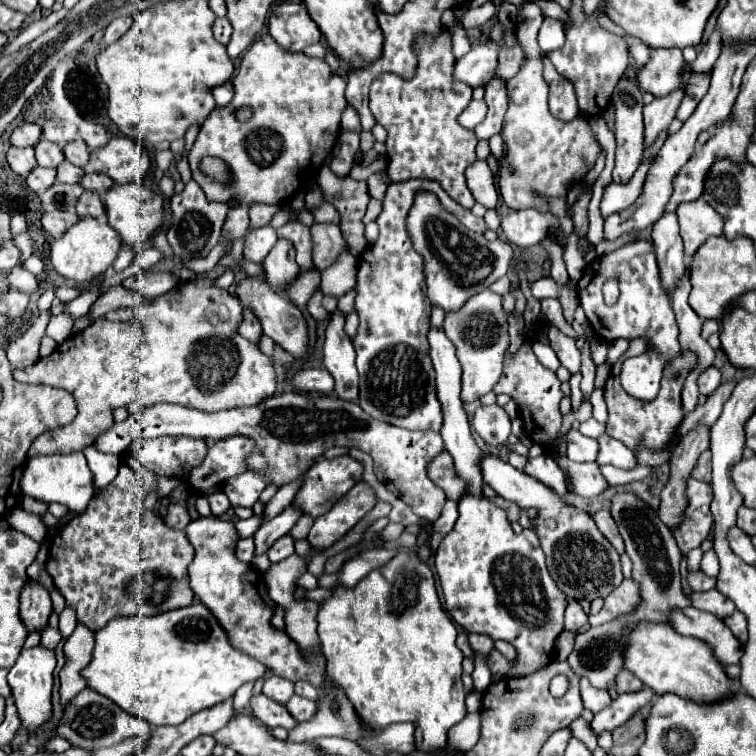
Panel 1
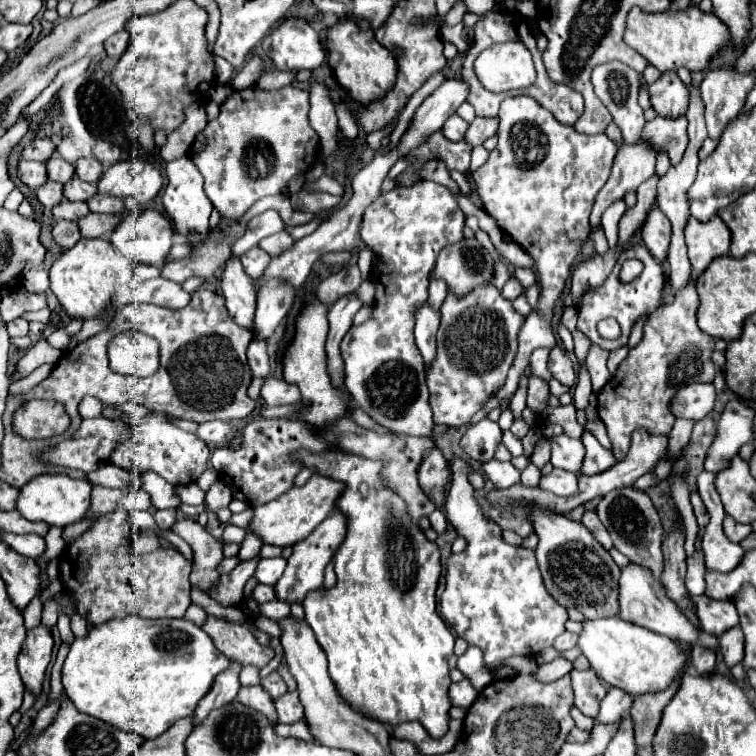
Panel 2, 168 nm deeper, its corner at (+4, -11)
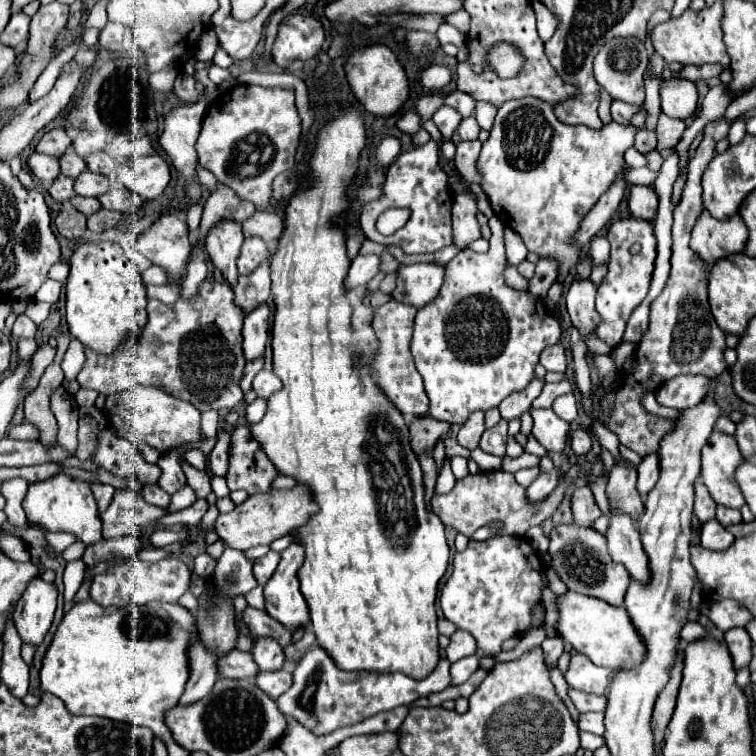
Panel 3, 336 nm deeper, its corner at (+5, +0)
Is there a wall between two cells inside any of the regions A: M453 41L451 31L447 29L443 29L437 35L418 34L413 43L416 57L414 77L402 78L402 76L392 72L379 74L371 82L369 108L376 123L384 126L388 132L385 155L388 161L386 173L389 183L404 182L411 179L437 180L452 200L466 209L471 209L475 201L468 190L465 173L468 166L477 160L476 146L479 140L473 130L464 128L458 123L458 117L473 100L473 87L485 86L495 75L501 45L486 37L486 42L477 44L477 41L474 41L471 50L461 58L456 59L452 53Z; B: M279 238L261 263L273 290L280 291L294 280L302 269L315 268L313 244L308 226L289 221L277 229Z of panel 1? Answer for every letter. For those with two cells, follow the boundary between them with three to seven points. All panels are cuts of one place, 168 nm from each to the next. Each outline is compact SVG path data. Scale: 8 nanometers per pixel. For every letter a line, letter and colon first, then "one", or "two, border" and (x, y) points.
A: two, border (457, 59), (453, 67), (453, 78), (472, 87)
B: two, border (279, 237), (287, 238), (290, 241), (294, 248), (295, 262), (301, 269)

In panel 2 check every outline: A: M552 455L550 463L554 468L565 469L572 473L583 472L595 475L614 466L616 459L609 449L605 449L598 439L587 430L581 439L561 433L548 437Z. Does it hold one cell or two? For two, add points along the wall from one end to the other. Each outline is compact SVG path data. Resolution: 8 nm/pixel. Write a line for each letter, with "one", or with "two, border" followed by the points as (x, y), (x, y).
A: two, border (581, 439), (584, 450), (580, 466), (581, 471)

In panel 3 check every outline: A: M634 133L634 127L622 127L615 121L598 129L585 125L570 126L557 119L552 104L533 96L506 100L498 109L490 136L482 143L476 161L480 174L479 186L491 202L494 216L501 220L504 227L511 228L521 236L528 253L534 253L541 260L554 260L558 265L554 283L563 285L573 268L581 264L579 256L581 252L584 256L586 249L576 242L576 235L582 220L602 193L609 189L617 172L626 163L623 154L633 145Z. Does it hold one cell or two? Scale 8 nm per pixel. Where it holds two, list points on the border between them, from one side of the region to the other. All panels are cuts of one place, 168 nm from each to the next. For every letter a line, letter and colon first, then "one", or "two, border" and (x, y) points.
A: one

